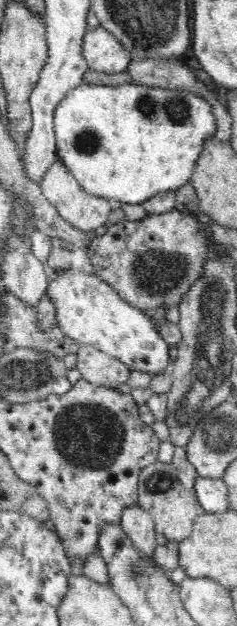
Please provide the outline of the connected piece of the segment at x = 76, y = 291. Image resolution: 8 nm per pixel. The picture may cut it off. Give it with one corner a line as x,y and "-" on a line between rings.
72,266
48,267
52,272
45,283
43,295
52,304
55,327
69,338
80,343
98,343
98,347
110,347
113,357
118,356
132,369
162,373
170,370
168,347
151,323
149,316
140,313
126,303
95,273

